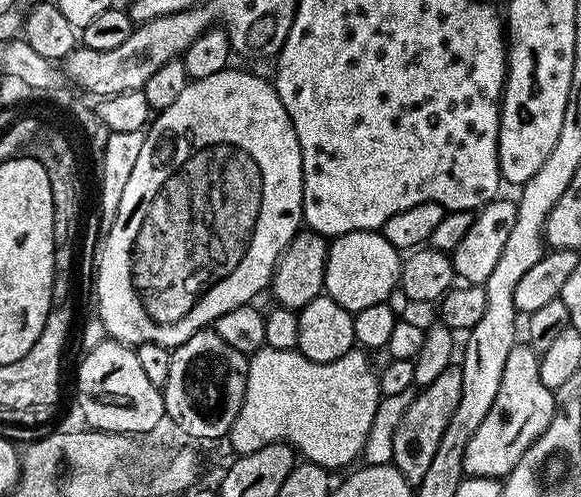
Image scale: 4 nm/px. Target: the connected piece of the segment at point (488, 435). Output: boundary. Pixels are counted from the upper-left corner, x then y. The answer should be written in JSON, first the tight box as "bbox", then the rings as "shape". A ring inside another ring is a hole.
{"bbox":[463,342,559,480],"shape":[[[518,342],[511,350],[503,369],[503,379],[499,382],[499,394],[495,394],[495,403],[483,418],[479,430],[467,442],[467,450],[463,453],[463,470],[465,476],[478,476],[501,480],[515,470],[519,458],[527,454],[527,450],[547,430],[553,421],[554,412],[559,404],[553,401],[555,392],[543,386],[540,378],[541,356],[528,343]]]}

